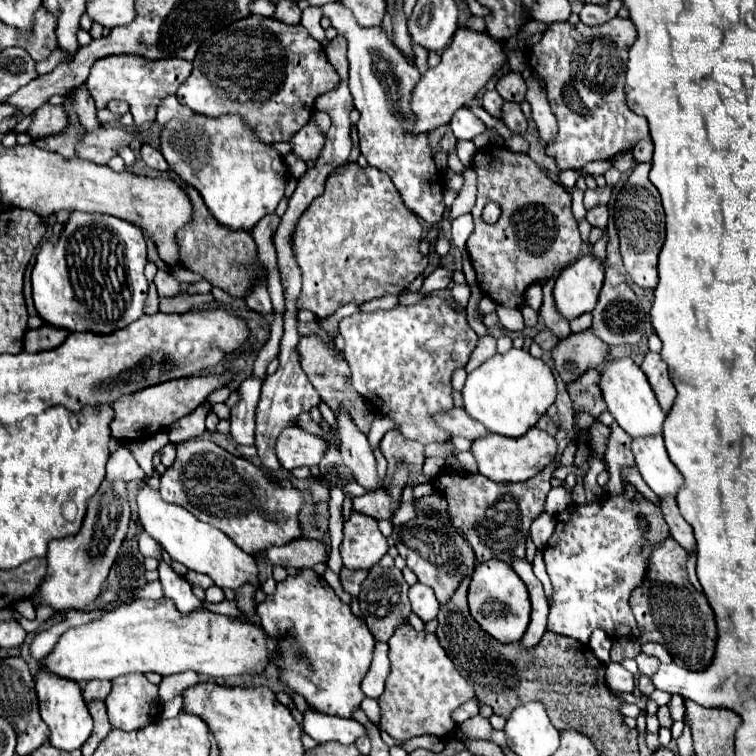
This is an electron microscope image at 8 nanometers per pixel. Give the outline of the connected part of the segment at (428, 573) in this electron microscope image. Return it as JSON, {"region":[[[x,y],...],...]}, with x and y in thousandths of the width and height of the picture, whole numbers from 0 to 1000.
{"region":[[[549,683],[546,688],[520,698],[520,714],[528,735],[536,738],[538,749],[552,759],[557,772],[575,780],[581,799],[591,799],[607,772],[620,765],[628,754],[628,738],[615,709],[594,690],[581,690],[565,683]]]}

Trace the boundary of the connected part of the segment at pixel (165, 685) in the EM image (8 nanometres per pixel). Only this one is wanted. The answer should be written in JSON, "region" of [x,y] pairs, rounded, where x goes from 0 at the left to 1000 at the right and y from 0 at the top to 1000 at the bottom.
{"region":[[[253,886],[229,892],[229,894],[221,894],[221,897],[216,897],[216,902],[210,905],[210,926],[213,926],[213,929],[221,929],[221,926],[231,923],[234,918],[239,918],[245,910],[258,907],[261,902],[263,902],[263,894],[261,894],[258,889],[253,889]]]}

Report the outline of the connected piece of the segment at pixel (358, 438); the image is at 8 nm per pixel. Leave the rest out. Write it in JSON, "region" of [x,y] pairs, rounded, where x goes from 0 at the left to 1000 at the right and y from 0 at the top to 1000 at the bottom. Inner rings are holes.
{"region":[[[448,540],[448,550],[443,550],[443,556],[446,556],[448,579],[451,579],[448,598],[454,603],[456,616],[464,619],[464,624],[470,627],[472,638],[480,646],[493,648],[504,643],[504,635],[499,632],[496,603],[485,585],[485,577],[475,571],[475,566],[470,566],[470,558],[464,556],[464,550],[459,550],[459,545],[454,545],[454,540]]]}

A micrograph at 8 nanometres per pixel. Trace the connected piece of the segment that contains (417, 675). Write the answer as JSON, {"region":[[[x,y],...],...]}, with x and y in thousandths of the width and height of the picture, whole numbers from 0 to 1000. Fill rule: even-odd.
{"region":[[[533,825],[522,833],[512,852],[517,889],[509,902],[509,915],[504,918],[507,923],[499,923],[504,937],[504,966],[509,966],[517,976],[528,981],[544,979],[557,971],[589,976],[602,963],[597,942],[612,929],[628,923],[628,913],[604,889],[575,839],[567,839],[562,833],[552,836],[541,825]]]}

